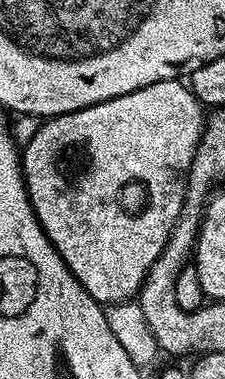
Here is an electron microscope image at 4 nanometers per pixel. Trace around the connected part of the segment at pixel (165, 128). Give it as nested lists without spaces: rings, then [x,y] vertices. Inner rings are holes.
[[[162,79],[153,85],[145,85],[145,89],[137,89],[121,97],[106,99],[97,105],[77,109],[73,113],[48,118],[40,122],[33,141],[29,141],[22,148],[23,180],[27,182],[27,196],[33,205],[33,213],[37,213],[37,221],[41,229],[45,229],[45,237],[49,237],[53,249],[61,253],[73,277],[81,281],[85,293],[89,293],[89,297],[93,297],[98,303],[110,305],[134,300],[142,289],[143,282],[146,281],[149,269],[153,269],[153,263],[157,261],[157,257],[161,257],[161,251],[169,241],[169,233],[173,233],[173,225],[181,213],[187,196],[187,175],[191,172],[193,157],[197,153],[197,145],[203,136],[204,122],[205,108],[199,98],[191,92],[190,86],[177,79]]]

